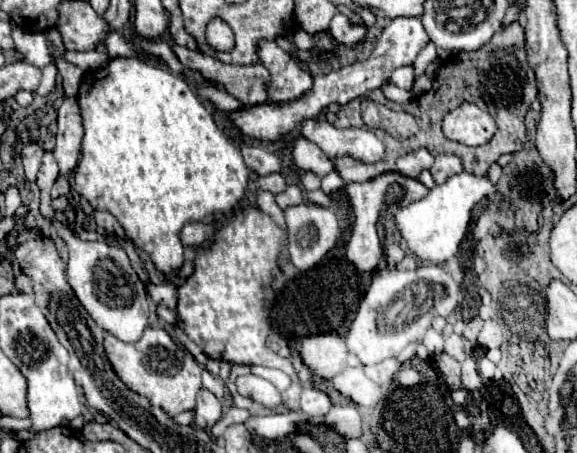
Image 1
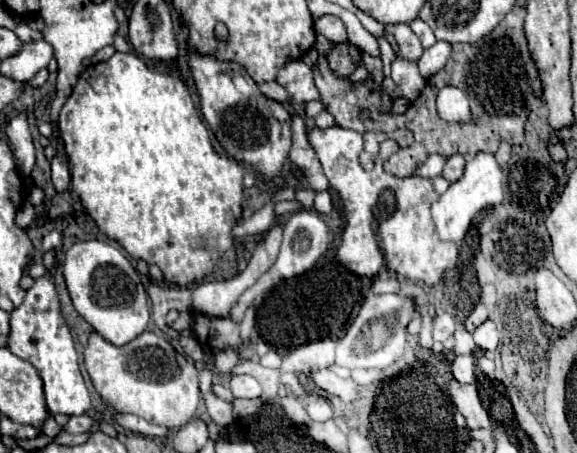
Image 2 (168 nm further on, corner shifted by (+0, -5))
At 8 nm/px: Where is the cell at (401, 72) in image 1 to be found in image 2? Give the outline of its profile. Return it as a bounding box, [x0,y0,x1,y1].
[422,41,452,79]

